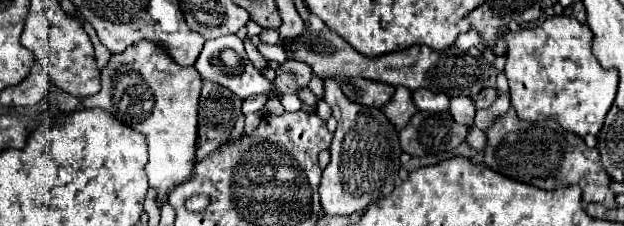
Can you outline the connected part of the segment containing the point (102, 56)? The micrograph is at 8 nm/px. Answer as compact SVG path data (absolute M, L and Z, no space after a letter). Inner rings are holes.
M81 22L81 26L83 26L83 30L89 34L89 38L91 38L93 46L95 46L95 56L97 56L97 64L99 64L99 68L103 68L103 66L109 62L109 56L111 56L111 52L107 52L107 48L103 48L103 44L99 42L99 38L97 38L95 30L91 28L91 24L87 24L87 22Z

